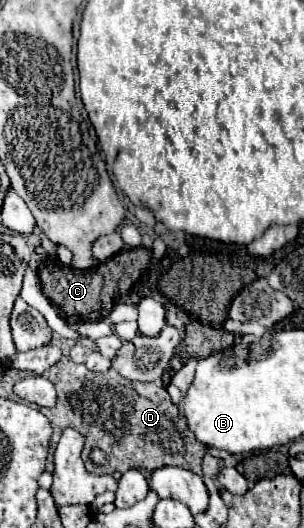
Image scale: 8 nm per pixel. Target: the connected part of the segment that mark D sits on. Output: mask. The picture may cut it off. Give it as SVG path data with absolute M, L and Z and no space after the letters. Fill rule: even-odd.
M62 356L54 367L44 371L44 377L48 377L58 391L58 403L52 409L44 409L44 415L50 419L54 429L46 471L54 469L52 451L56 449L56 441L60 439L62 429L74 427L86 437L82 459L92 473L124 473L132 467L154 471L158 467L176 465L202 475L202 455L206 445L200 443L188 429L186 417L180 415L164 387L156 383L132 383L114 369L106 371L104 379L100 373L90 371L84 364L72 362L69 356ZM96 447L106 453L106 465L98 465L90 459L90 451Z

